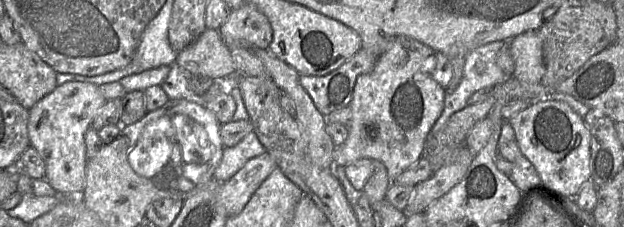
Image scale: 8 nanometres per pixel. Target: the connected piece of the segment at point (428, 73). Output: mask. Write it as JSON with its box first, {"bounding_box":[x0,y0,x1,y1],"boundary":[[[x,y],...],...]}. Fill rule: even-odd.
{"bounding_box":[333,37,445,183],"boundary":[[[411,37],[390,41],[376,60],[373,70],[357,77],[349,105],[352,120],[345,142],[333,153],[335,166],[346,166],[358,159],[382,162],[392,183],[426,153],[431,129],[445,103],[445,89],[434,79],[437,53]]]}

